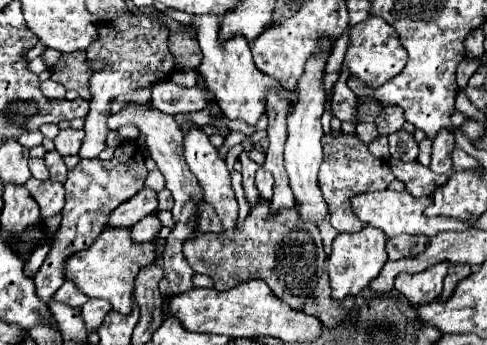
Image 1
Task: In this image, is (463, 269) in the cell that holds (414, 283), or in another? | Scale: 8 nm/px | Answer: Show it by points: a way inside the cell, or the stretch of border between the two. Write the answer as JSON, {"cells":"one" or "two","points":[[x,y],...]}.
{"cells":"two","points":[[437,299],[441,295],[441,292],[443,291],[444,279],[447,275],[450,265]]}

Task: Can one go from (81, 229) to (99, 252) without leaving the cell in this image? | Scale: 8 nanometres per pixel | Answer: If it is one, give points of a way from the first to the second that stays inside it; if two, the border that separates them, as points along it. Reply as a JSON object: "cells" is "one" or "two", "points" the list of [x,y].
{"cells":"two","points":[[66,279],[66,257],[73,256],[74,253],[90,248],[90,245],[99,237],[99,234],[109,227]]}

